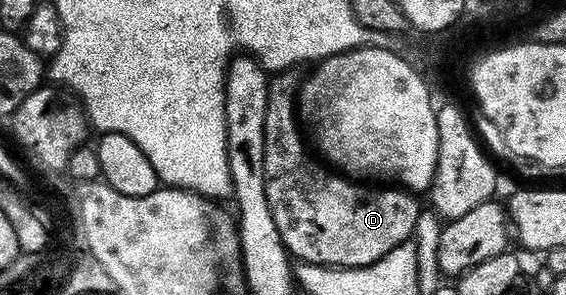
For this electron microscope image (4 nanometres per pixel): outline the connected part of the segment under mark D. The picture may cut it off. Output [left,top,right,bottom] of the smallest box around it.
[263,71,423,269]

